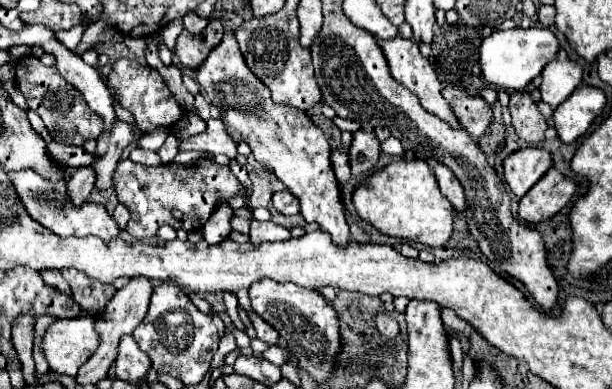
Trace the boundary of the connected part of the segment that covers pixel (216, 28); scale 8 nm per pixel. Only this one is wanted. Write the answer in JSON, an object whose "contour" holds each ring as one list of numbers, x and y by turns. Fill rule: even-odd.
{"contour":[[212,19,202,33,190,33,184,29,176,39,174,55,184,67,198,69,198,65,208,57,210,49,220,43,222,33,224,33,224,27,220,19]]}

